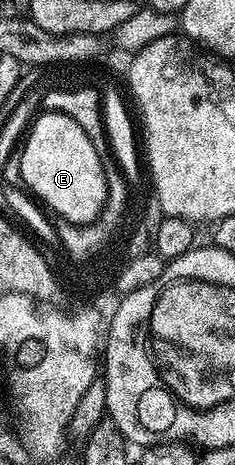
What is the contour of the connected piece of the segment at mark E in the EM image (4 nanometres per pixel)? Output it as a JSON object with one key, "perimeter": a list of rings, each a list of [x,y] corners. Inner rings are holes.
{"perimeter":[[[40,113],[34,119],[33,128],[26,131],[22,148],[23,155],[19,158],[19,174],[23,178],[27,178],[26,189],[31,191],[52,215],[66,218],[78,226],[84,226],[98,217],[107,198],[105,172],[101,168],[101,160],[89,140],[89,136],[85,136],[85,132],[81,132],[80,126],[74,120],[69,120],[69,116],[64,114]]]}

